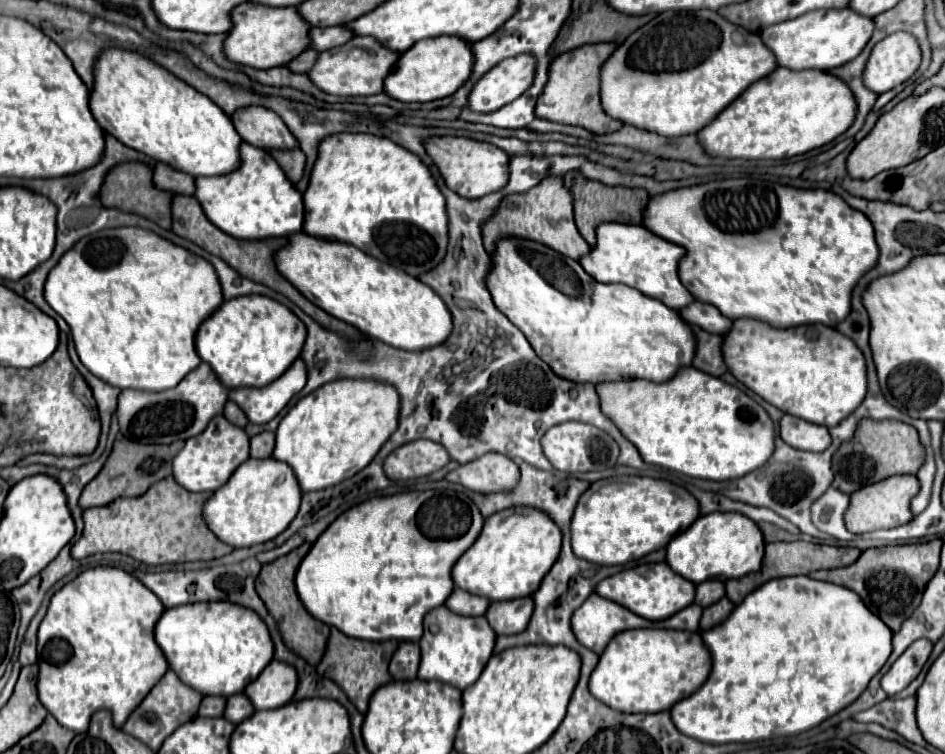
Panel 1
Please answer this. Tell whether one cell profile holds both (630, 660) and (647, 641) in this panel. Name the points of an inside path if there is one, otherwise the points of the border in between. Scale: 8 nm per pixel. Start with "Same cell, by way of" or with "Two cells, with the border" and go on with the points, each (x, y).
Same cell, by way of (652, 660)

